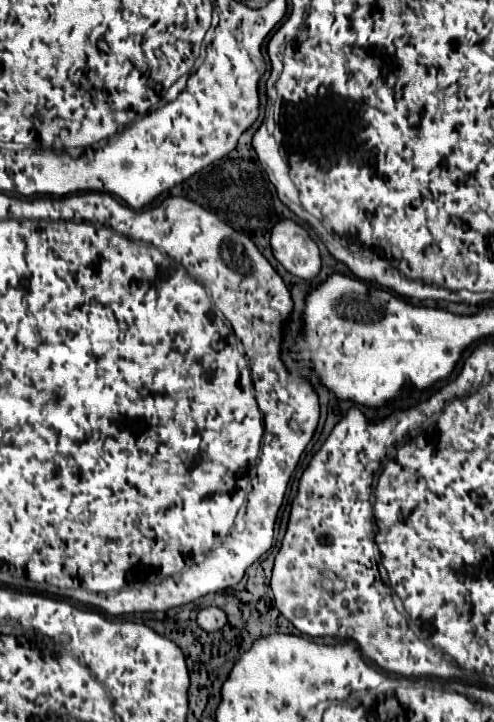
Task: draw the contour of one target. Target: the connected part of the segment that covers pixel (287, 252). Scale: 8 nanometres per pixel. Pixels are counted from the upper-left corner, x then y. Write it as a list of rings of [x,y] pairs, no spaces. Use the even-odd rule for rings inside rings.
[[[281,220],[271,232],[273,256],[279,264],[301,280],[315,280],[321,272],[321,256],[317,244],[293,220]]]

